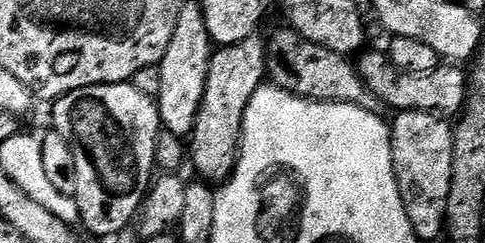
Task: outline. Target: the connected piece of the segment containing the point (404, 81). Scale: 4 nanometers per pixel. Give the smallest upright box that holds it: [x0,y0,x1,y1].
[357,49,469,116]

